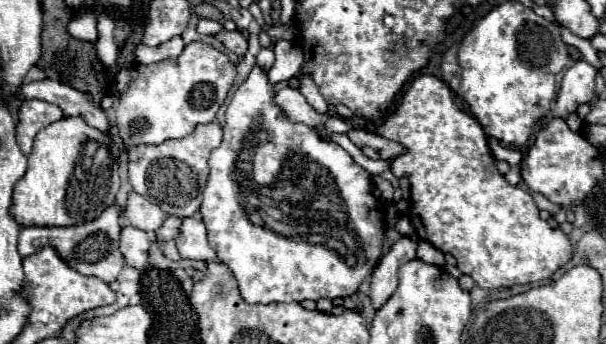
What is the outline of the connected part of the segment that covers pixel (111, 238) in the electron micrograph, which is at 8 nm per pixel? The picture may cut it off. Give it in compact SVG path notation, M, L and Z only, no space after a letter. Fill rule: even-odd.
M115 206L103 210L103 214L91 222L67 226L67 228L37 228L29 226L19 232L19 254L27 258L35 254L41 246L51 246L59 254L59 258L73 270L85 276L95 276L107 284L115 282L119 270L123 268L123 254L119 254L119 230L121 230L121 212Z

